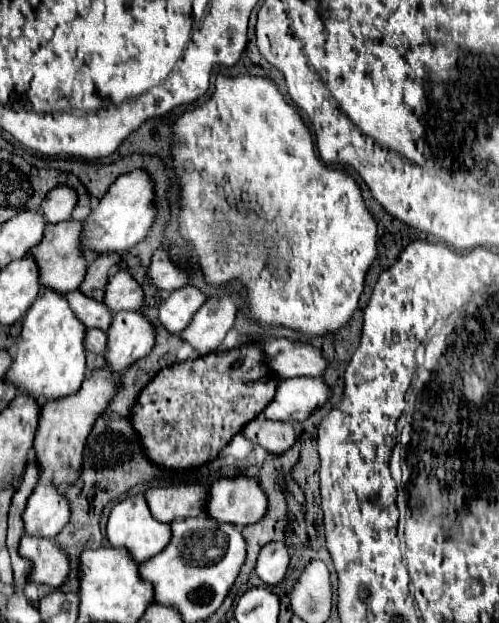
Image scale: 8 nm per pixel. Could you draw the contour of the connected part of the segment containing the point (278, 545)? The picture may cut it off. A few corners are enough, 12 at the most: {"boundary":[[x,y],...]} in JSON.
{"boundary":[[269,542],[255,572],[267,586],[283,582],[289,568],[285,542]]}

